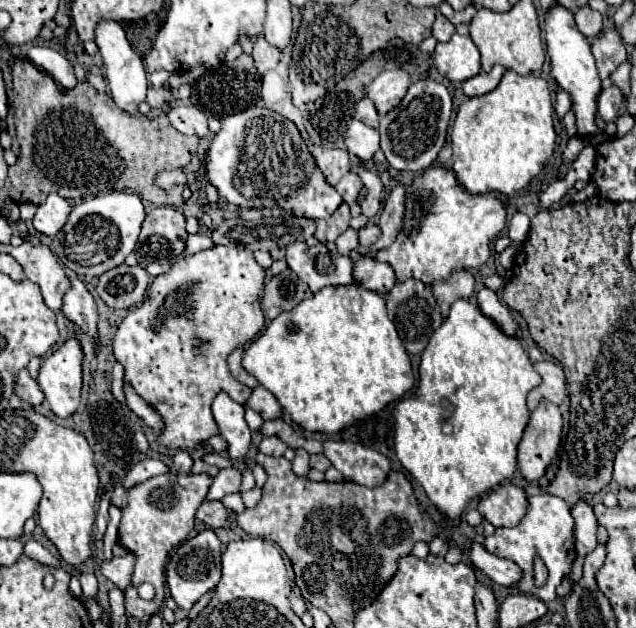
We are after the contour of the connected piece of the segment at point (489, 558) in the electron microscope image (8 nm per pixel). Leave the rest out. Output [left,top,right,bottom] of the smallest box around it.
[468,542,522,586]

